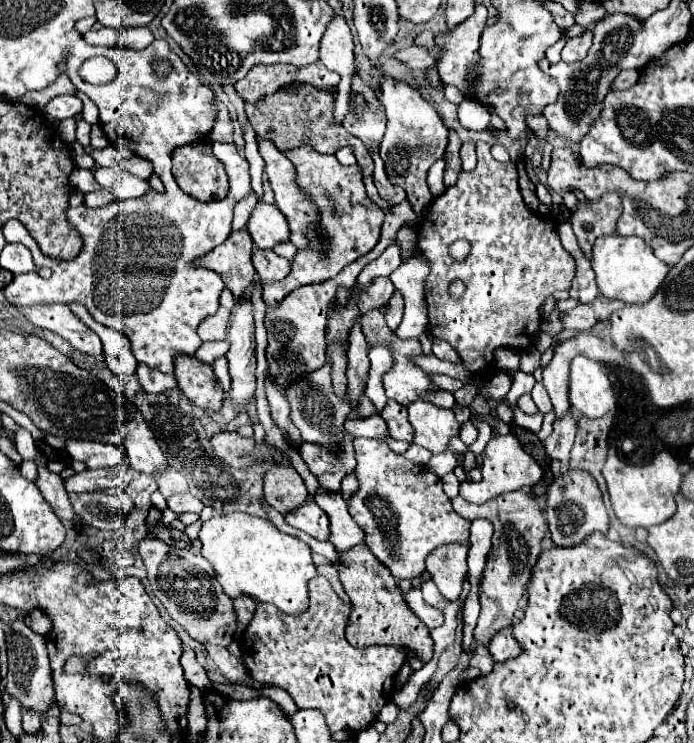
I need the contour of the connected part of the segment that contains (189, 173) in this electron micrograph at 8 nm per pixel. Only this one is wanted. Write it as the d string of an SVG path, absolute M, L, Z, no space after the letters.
M197 141L175 149L173 175L177 185L199 201L223 199L229 191L223 163L211 153L209 141Z

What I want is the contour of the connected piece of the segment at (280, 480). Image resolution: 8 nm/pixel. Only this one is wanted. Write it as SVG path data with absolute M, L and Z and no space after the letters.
M273 465L265 473L263 491L265 501L281 515L291 513L291 509L299 509L299 505L303 505L307 497L307 489L301 475L295 469L279 465Z

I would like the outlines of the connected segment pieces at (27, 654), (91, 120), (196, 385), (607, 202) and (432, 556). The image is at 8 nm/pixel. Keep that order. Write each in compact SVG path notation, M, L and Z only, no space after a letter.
M15 619L11 623L11 631L7 633L7 655L9 655L9 673L5 677L5 691L17 697L21 707L29 707L35 713L45 713L47 707L55 701L45 639L33 633L21 619Z
M77 93L77 97L83 101L83 119L89 123L89 125L95 125L97 123L97 105L85 95L85 93Z
M181 355L175 359L175 379L193 405L205 411L221 411L223 389L219 389L219 381L215 381L211 365L205 365L195 357Z
M613 191L605 193L601 199L595 201L579 201L577 207L571 211L569 223L577 235L577 243L587 261L591 261L591 245L601 235L617 233L617 217L621 217L621 201L625 193Z
M443 545L429 553L427 571L437 589L447 601L455 601L461 595L461 583L465 579L465 545Z

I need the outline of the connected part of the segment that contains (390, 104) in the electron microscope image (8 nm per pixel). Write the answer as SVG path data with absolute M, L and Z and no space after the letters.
M387 79L383 83L381 103L387 111L387 131L379 145L379 153L385 161L387 177L393 185L399 185L405 189L407 199L413 203L415 213L423 213L423 209L433 201L429 187L427 187L427 171L437 161L443 159L447 149L447 137L449 129L437 115L435 107L427 103L417 89L413 89L407 81L399 79Z

